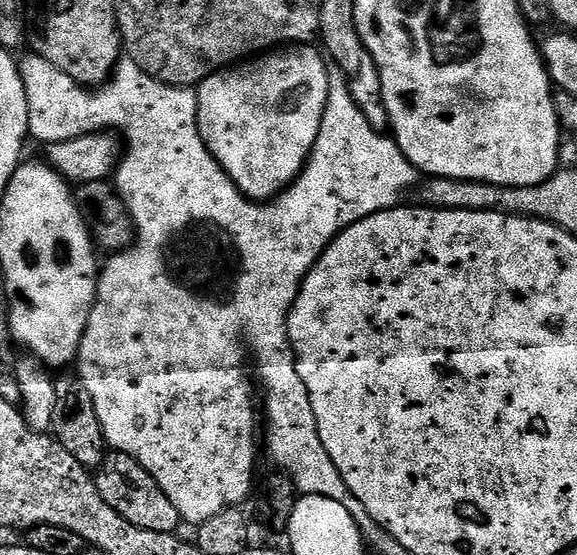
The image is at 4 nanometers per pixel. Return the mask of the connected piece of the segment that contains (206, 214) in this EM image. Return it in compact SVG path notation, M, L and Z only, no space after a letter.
M28 56L21 58L21 79L27 92L27 104L29 105L29 138L38 138L41 144L62 142L63 140L75 140L84 134L99 134L102 132L116 132L125 137L123 139L123 153L115 171L115 189L125 201L125 207L133 218L136 238L132 246L127 250L120 251L108 259L109 263L102 265L97 280L97 299L93 305L91 316L87 320L85 335L81 341L81 350L76 356L76 373L81 383L91 392L91 400L95 400L95 412L99 415L99 424L103 428L106 447L110 451L131 456L167 492L167 500L175 504L175 508L181 513L182 523L200 524L211 520L219 512L242 505L241 501L253 490L253 469L257 466L257 414L253 411L253 390L249 387L249 378L245 375L245 350L257 361L257 374L261 377L261 386L265 389L265 414L269 417L269 458L277 465L276 469L287 472L297 485L298 495L314 494L315 496L327 496L327 500L335 500L335 504L343 504L347 512L355 522L366 525L369 522L369 513L359 500L343 484L343 476L339 476L339 468L335 468L331 456L327 456L327 448L323 448L323 440L319 440L319 428L315 424L315 412L311 412L311 396L307 392L307 384L303 384L303 376L297 371L297 358L293 354L293 345L289 342L289 309L295 304L297 293L302 280L311 272L311 268L323 256L323 252L337 235L351 224L363 220L372 214L378 214L384 210L392 210L402 201L401 198L409 189L416 187L419 182L419 172L403 156L403 152L397 147L392 137L386 136L382 131L371 128L367 124L367 116L361 111L361 105L353 98L353 93L347 88L347 80L339 67L329 67L329 95L327 96L327 108L323 112L323 124L319 124L319 136L315 140L313 150L301 174L293 181L288 190L282 190L276 198L262 204L246 198L241 189L229 179L227 172L211 156L205 141L201 139L201 133L197 127L197 91L184 86L168 86L159 80L155 80L139 64L125 56L117 63L116 70L109 75L108 82L90 88L80 86L71 76L59 72L47 60L39 57Z

